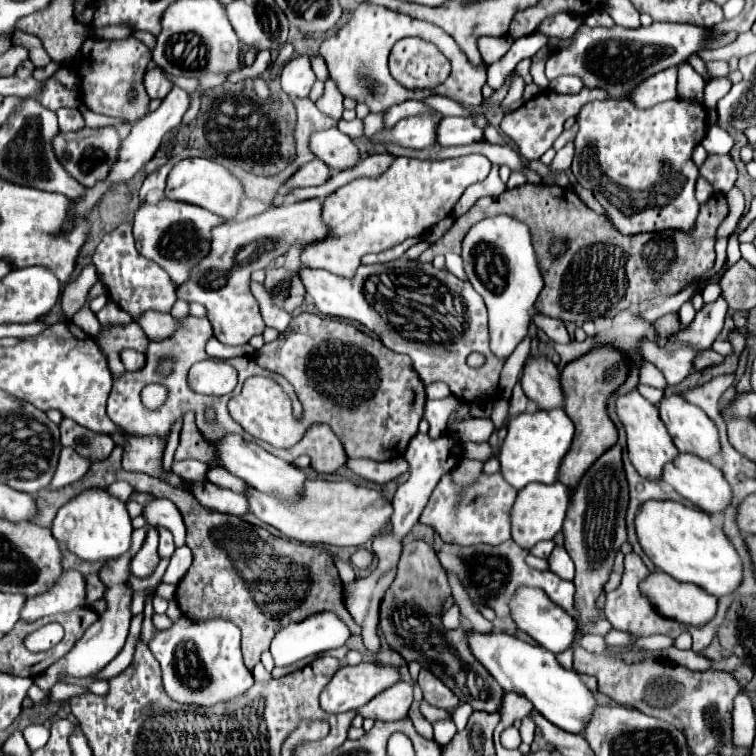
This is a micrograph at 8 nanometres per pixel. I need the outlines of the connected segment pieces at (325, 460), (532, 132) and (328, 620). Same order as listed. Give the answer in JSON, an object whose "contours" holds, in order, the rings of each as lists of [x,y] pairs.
{"contours":[[[[316,423],[310,425],[304,439],[296,443],[290,449],[276,449],[270,443],[260,441],[262,447],[266,447],[268,453],[292,463],[298,455],[308,455],[310,457],[310,467],[316,473],[334,473],[338,467],[342,467],[348,457],[344,459],[344,447],[340,439],[334,435],[334,431],[326,423]]],[[[584,87],[584,89],[582,89],[580,93],[576,93],[576,95],[562,95],[562,93],[552,91],[552,89],[542,91],[538,97],[526,101],[526,103],[524,103],[522,107],[518,107],[516,111],[504,115],[504,119],[502,119],[502,123],[500,123],[500,131],[502,131],[504,135],[508,135],[508,137],[516,143],[516,147],[518,147],[518,151],[520,151],[520,155],[522,155],[524,159],[540,159],[540,157],[552,147],[552,143],[558,139],[558,135],[562,133],[564,121],[566,121],[568,117],[578,115],[580,107],[582,107],[584,103],[588,103],[588,101],[594,101],[594,99],[600,99],[600,101],[602,101],[602,99],[610,99],[610,95],[608,95],[608,91],[590,89],[590,87]]],[[[320,611],[320,615],[310,615],[308,619],[304,619],[300,623],[292,623],[292,625],[286,625],[284,629],[280,629],[270,643],[270,653],[272,653],[276,665],[290,665],[304,657],[320,655],[324,651],[342,647],[348,641],[348,637],[350,637],[348,627],[332,611],[328,611],[328,613]]]]}

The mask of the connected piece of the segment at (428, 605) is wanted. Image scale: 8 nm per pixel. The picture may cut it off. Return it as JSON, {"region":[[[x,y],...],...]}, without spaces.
{"region":[[[422,539],[410,541],[402,549],[396,579],[386,591],[380,605],[380,631],[394,651],[398,651],[406,661],[418,661],[422,667],[430,669],[440,681],[446,683],[448,689],[454,691],[462,703],[470,703],[474,711],[494,713],[500,707],[504,691],[498,687],[492,675],[472,657],[466,645],[468,629],[464,625],[456,631],[444,629],[442,605],[448,595],[450,585],[434,549]]]}

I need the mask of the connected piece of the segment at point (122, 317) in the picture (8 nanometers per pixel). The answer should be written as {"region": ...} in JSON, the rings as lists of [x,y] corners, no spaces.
{"region":[[[106,303],[106,307],[100,313],[96,313],[96,317],[104,325],[114,325],[114,323],[124,325],[124,323],[130,323],[132,321],[132,317],[126,311],[120,311],[120,307],[116,307],[114,303]]]}

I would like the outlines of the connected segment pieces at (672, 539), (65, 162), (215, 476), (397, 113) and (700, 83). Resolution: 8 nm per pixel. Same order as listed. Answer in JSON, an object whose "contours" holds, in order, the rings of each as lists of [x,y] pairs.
{"contours":[[[[648,499],[640,505],[636,519],[636,537],[642,551],[652,559],[652,563],[674,577],[676,581],[696,583],[708,593],[722,597],[732,591],[742,581],[742,563],[724,535],[722,527],[718,527],[712,517],[696,507],[686,507],[676,501],[656,501]]],[[[84,127],[80,131],[70,131],[70,133],[58,133],[54,143],[52,143],[56,157],[60,159],[60,165],[84,187],[94,187],[98,181],[104,181],[116,161],[118,147],[120,147],[120,137],[114,127],[98,127],[90,129]]],[[[210,467],[208,473],[206,473],[206,479],[212,481],[214,485],[222,485],[222,487],[228,487],[228,489],[232,489],[232,491],[244,493],[244,485],[246,485],[246,483],[244,483],[242,479],[230,475],[230,473],[228,473],[226,469],[222,469],[222,467]]],[[[404,101],[404,103],[394,105],[388,111],[384,111],[384,123],[386,123],[386,129],[390,129],[390,127],[394,127],[397,122],[404,118],[430,111],[434,111],[434,109],[424,105],[422,101]]],[[[682,63],[678,69],[678,99],[700,99],[704,101],[706,81],[692,69],[692,65]]]]}

